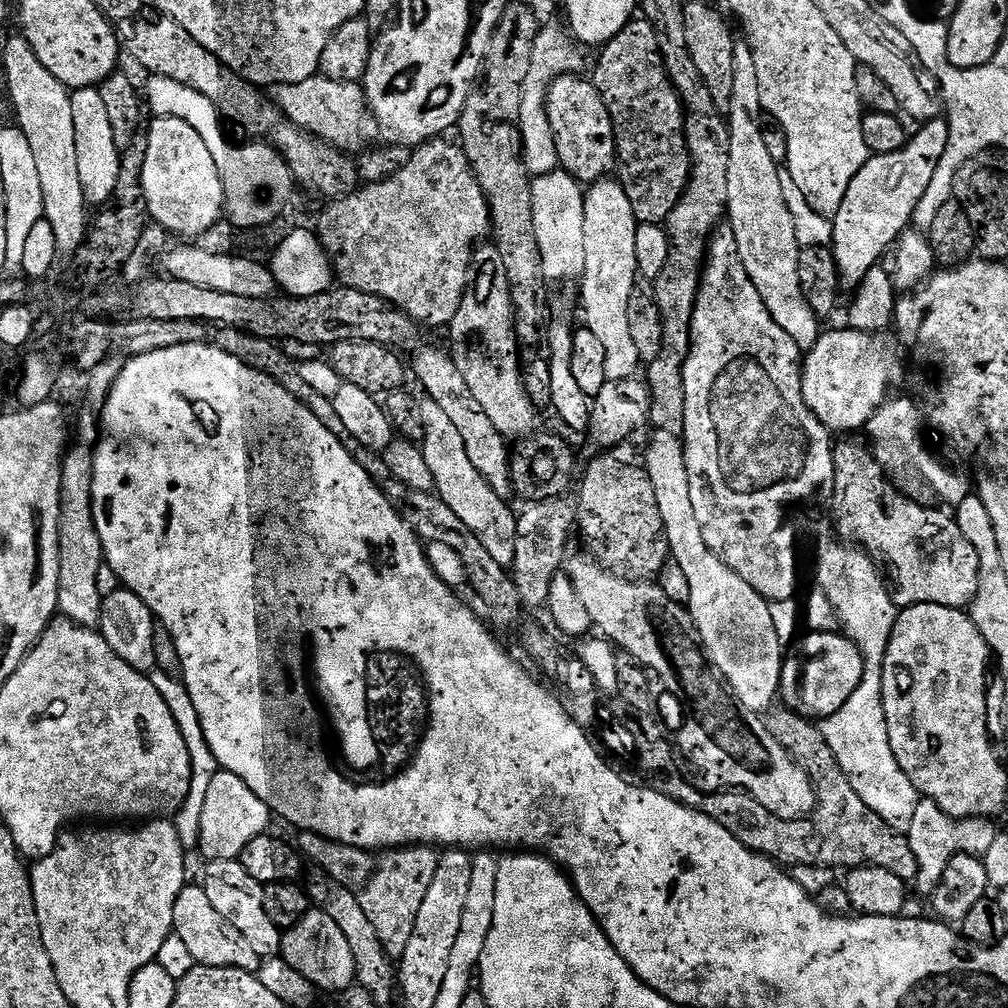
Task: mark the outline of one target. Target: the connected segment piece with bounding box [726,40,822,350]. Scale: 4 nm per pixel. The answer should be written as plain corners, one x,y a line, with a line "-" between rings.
738,40
734,50
734,94
726,105
726,143
728,146
728,206
727,223
734,230
734,238
738,242
738,254
742,254
742,266
746,266
746,274
750,274
750,282
754,282
754,290
762,294
762,302
766,302
766,310
770,310
770,318
794,338
794,342
802,350
807,350
820,341
822,335
821,317
810,310
810,302
806,302
806,294
802,294
802,282
798,282
798,258
801,246
794,234
794,218
790,214
790,206
786,206
786,194
782,194
782,182
778,182
778,174
782,168
765,147
765,139
761,128
760,91
758,90
758,66
756,59
746,40

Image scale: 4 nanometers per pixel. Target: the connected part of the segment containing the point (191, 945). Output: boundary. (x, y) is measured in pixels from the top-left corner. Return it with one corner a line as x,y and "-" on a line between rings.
186,886
178,894
174,902
174,934
186,942
193,961
205,968
237,968
247,972
259,973
262,958
254,954
250,941
243,936
242,930
230,926
214,906
210,906
210,898
206,898
203,887

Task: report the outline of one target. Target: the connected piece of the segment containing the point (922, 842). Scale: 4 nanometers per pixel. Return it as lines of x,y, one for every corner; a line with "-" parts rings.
921,797
917,809
914,810
914,817
906,829
906,835
916,862
914,887
924,896
930,896
938,883
941,882
948,862
956,854
964,852
982,858
985,852
990,850
991,843
998,839
994,823
996,822
989,817
956,819
946,815
941,810
940,804
928,797

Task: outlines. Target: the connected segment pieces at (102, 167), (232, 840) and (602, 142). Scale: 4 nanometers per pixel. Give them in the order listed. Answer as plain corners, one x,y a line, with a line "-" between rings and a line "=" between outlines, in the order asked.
99,87
77,88
71,93
74,116
74,144
77,147
78,178
89,205
103,206
115,194
118,183
121,149
114,142
110,130
110,117
106,115
106,102
102,102
=
217,770
210,778
210,790
206,790
206,802
202,805
200,827
200,852
205,861
235,860
242,854
249,842
269,831
270,809
238,774
=
576,74
560,76
548,87
548,117
556,139
556,159
559,167
585,185
591,186
605,179
611,173
608,172
611,168
613,171
617,167
616,131
606,110
606,102
602,102
595,83
591,79
579,80
580,78

